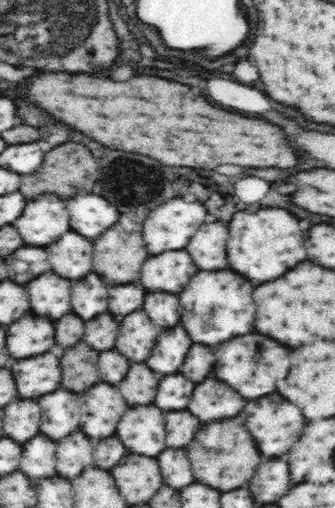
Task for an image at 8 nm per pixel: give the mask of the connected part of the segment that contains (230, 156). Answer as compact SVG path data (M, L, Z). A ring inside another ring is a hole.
M44 73L40 77L30 77L18 87L18 91L30 103L38 105L72 129L86 133L90 139L110 149L148 155L164 165L214 169L216 165L230 163L242 167L284 169L294 167L300 161L294 149L288 147L286 135L280 127L264 123L264 119L246 119L222 111L210 105L204 97L196 95L192 87L160 77L138 75L118 87L112 79Z

